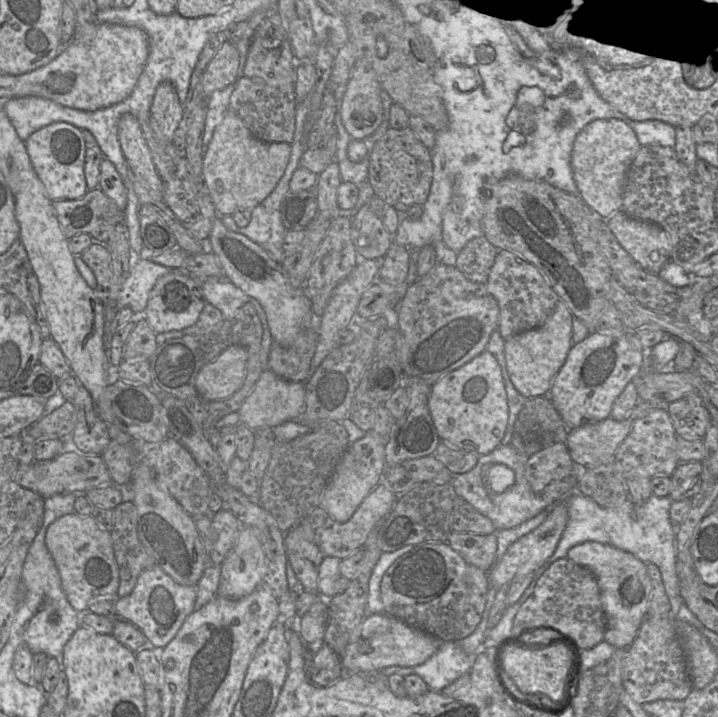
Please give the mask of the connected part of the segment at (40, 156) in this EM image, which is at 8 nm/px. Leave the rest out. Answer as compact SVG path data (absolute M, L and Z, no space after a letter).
M57 122L34 132L24 143L33 169L52 202L77 200L86 195L89 191L84 174L87 146L82 130L69 123Z

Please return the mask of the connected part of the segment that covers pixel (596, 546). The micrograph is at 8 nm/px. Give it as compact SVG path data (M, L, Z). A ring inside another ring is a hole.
M584 542L572 547L567 559L588 568L596 577L606 614L604 641L616 648L628 648L635 640L641 623L648 615L651 580L646 563L633 554L599 542Z

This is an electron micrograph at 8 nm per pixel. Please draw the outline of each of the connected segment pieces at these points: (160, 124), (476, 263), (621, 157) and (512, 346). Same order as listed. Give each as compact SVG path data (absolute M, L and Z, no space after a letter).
M169 81L161 83L154 95L150 109L150 125L156 136L172 141L184 114L184 103L179 100L174 85Z
M485 236L472 239L458 252L455 267L471 282L485 285L498 251Z
M618 118L595 119L577 134L571 156L577 193L602 219L622 210L626 175L640 147L633 129Z
M559 301L545 323L505 342L504 351L509 377L516 390L526 399L548 396L553 381L573 346L573 320L574 317L568 307Z

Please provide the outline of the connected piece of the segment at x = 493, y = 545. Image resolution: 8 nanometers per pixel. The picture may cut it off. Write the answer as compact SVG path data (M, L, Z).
M450 532L447 543L469 564L487 574L496 563L497 538L495 534L479 535L468 532Z

